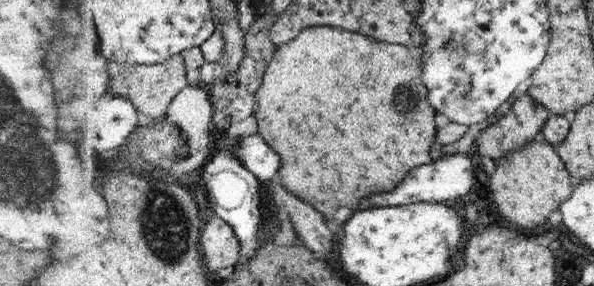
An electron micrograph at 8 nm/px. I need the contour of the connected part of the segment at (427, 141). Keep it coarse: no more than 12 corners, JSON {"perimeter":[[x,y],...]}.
{"perimeter":[[313,26],[258,133],[323,213],[393,191],[435,141],[412,48]]}

